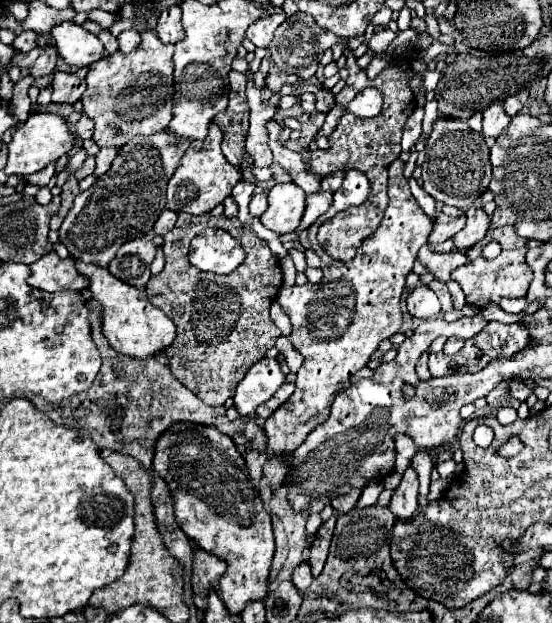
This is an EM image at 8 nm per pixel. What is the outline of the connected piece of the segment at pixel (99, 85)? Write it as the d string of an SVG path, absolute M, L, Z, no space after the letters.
M153 30L143 32L139 48L135 48L131 54L115 52L101 58L101 62L95 62L95 66L89 68L87 90L81 102L85 114L95 122L93 140L99 146L121 148L133 136L149 136L165 130L173 118L173 46L163 44Z

